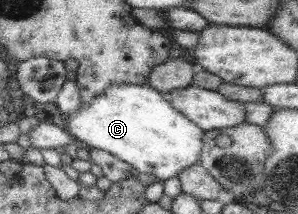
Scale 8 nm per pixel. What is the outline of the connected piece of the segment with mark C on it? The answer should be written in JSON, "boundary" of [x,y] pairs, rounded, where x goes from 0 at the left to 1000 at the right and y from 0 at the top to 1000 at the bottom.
{"boundary":[[[396,393],[329,449],[305,495],[272,495],[238,537],[215,542],[232,626],[292,692],[352,696],[393,738],[430,757],[460,808],[517,813],[534,850],[597,827],[624,785],[664,766],[678,743],[691,631],[654,570],[591,509],[554,435],[500,393]]]}

